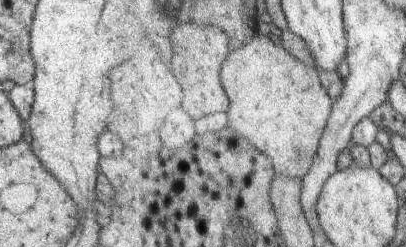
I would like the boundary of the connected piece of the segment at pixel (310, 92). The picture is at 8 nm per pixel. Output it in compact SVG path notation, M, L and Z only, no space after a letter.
M262 34L229 56L223 78L232 98L230 126L273 158L281 175L304 178L309 174L336 105L336 100L324 85L320 69L295 56L280 40Z

